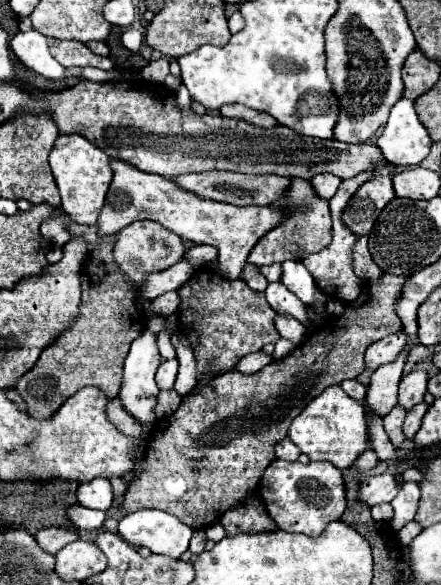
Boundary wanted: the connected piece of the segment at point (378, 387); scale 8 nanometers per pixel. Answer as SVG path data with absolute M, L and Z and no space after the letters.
M408 342L404 352L400 352L400 356L392 364L384 364L372 374L372 380L368 384L366 402L376 414L384 416L392 410L392 406L396 406L398 384L400 384L400 378L404 372L404 364L408 360L408 354L416 346L418 346L418 342Z

